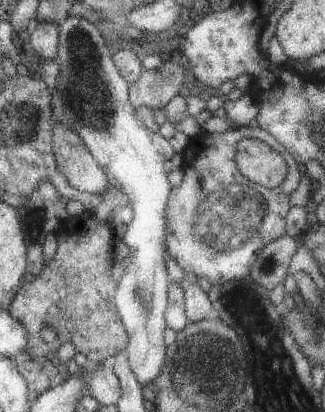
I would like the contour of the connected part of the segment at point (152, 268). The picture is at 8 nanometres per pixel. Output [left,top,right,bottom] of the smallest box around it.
[51,16,175,388]

